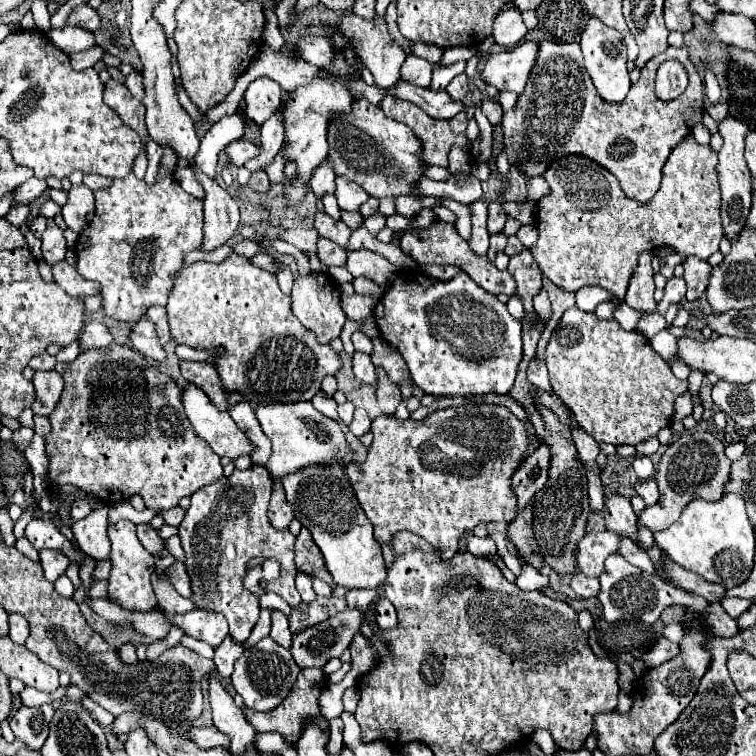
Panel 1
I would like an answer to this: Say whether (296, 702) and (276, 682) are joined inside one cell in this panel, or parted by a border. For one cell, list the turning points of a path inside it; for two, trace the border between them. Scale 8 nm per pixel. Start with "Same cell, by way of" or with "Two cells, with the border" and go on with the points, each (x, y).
Two cells, with the border (244, 704), (260, 712), (275, 709), (277, 705), (280, 705), (285, 700), (285, 697), (289, 696), (291, 689), (295, 687), (301, 669)

